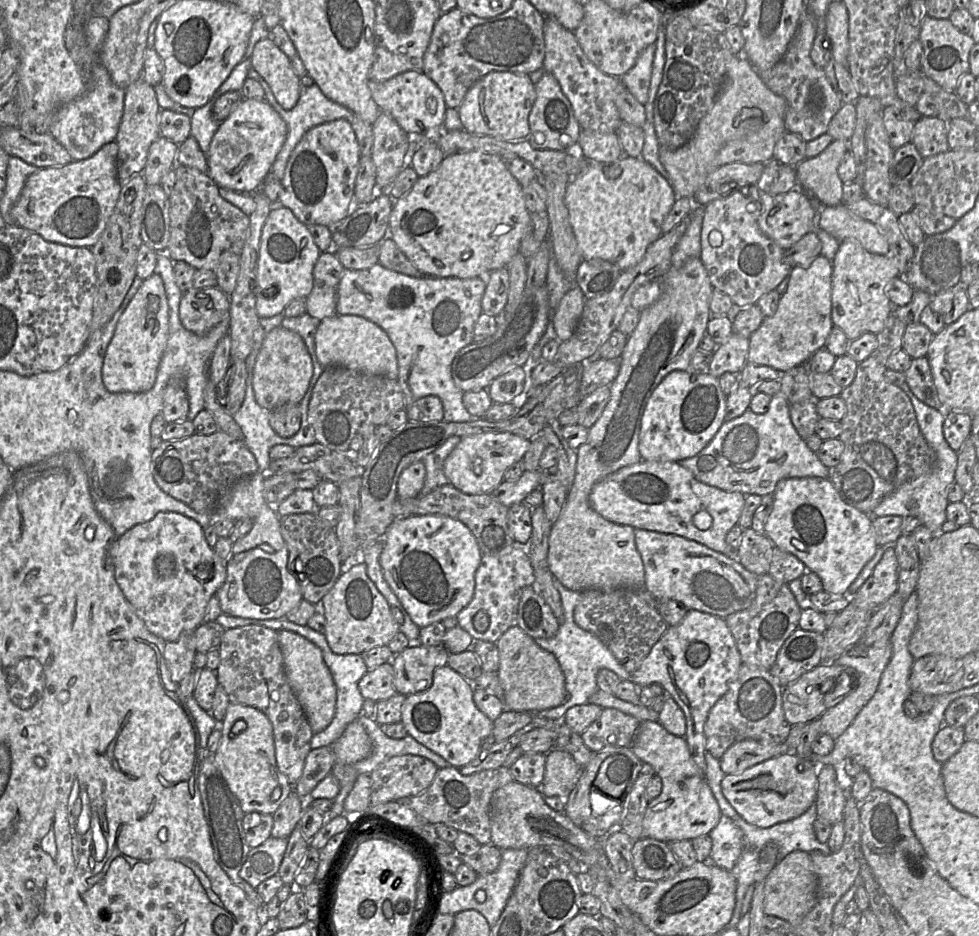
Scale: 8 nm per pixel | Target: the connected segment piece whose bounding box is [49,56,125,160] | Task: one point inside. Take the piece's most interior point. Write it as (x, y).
(83, 126)

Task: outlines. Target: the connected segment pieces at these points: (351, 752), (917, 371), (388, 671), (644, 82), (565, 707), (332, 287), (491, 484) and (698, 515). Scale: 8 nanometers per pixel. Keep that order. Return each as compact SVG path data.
M354 720L331 748L337 764L353 764L371 755L372 742L362 724Z
M927 357L912 358L904 374L910 390L919 400L932 408L943 410Z
M388 662L368 670L359 681L358 688L364 699L375 702L395 695L394 669L392 664Z
M655 44L648 45L640 53L633 67L620 77L624 86L642 105L648 100L655 49Z
M554 578L554 585L560 594L564 618L559 626L557 634L551 639L534 639L536 643L544 650L552 653L557 659L564 677L566 688L565 701L551 709L539 712L528 712L540 717L552 720L562 720L566 712L576 706L589 703L589 698L599 689L597 685L597 673L600 669L609 669L613 671L621 680L631 680L632 674L627 672L609 649L593 634L581 629L575 622L574 610L581 599L582 592L571 591L565 588L558 580Z
M333 251L321 252L313 269L313 288L305 299L306 312L319 321L336 313L337 287L345 268Z
M506 432L462 437L444 462L444 474L449 484L465 494L491 494L504 481L507 469L523 460L530 445L530 440Z
M646 460L602 479L589 495L592 509L615 524L682 536L728 557L736 557L736 552L727 544L726 536L738 525L745 499L740 492L727 492L698 481L679 462Z

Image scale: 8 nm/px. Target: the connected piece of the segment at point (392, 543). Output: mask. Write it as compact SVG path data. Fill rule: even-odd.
M411 515L408 517L397 517L389 526L384 535L379 539L383 540L383 550L380 555L380 565L392 591L395 593L411 620L423 628L435 622L442 622L446 618L456 617L473 598L475 590L475 574L482 560L482 553L472 532L459 520L445 515Z

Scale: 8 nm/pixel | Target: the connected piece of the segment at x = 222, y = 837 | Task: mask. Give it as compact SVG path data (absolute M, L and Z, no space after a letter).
M206 754L200 763L197 775L197 787L201 796L204 816L214 852L214 859L226 875L228 875L232 883L246 894L248 899L256 906L261 914L261 908L264 903L256 889L251 887L239 875L240 869L250 850L243 830L244 812L241 809L239 800L232 793L221 771L217 767L212 754Z

